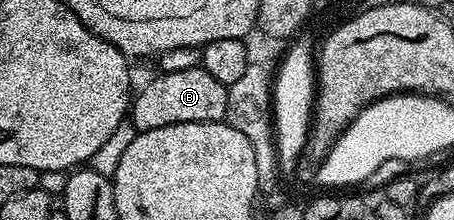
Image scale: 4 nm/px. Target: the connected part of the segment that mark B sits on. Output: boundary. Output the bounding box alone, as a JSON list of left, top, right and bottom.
[129,65,229,132]

